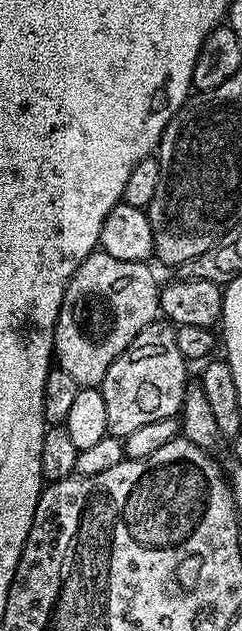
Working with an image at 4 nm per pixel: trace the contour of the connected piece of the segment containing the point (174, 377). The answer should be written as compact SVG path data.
M154 320L150 326L137 333L129 349L124 350L107 368L107 376L103 376L99 389L103 404L107 404L107 431L112 437L124 440L131 432L135 432L135 428L143 428L143 424L151 424L151 420L174 417L180 411L187 397L187 363L179 352L179 344L175 344L176 335L176 329L168 321Z

